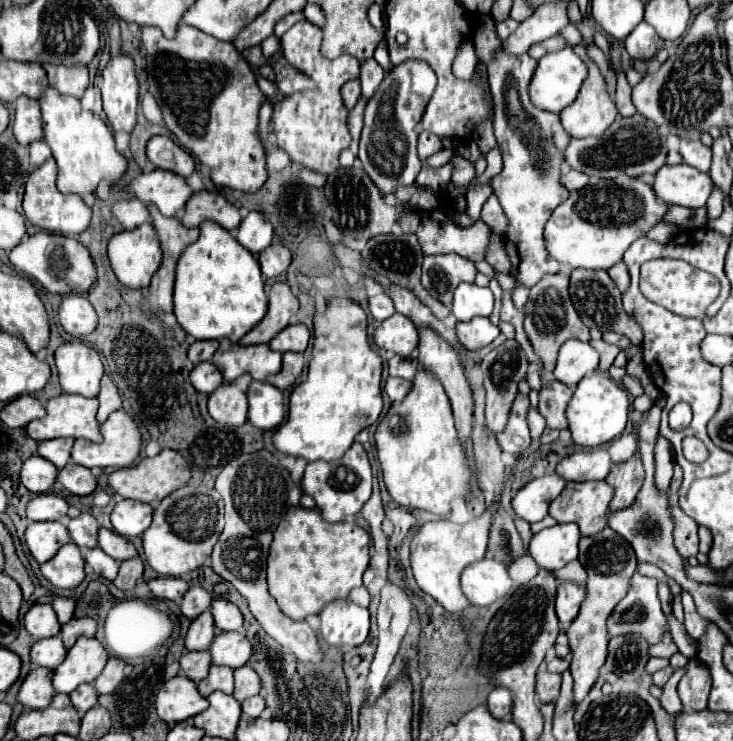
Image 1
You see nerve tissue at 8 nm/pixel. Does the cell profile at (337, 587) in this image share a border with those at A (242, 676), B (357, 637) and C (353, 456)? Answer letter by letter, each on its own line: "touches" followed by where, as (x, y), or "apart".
A: apart
B: touches (334, 600)
C: touches (328, 520)

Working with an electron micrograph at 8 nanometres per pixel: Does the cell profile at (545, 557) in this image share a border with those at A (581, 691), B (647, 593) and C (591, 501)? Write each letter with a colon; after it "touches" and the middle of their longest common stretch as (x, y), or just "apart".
A: touches (579, 549)
B: apart
C: touches (570, 522)

